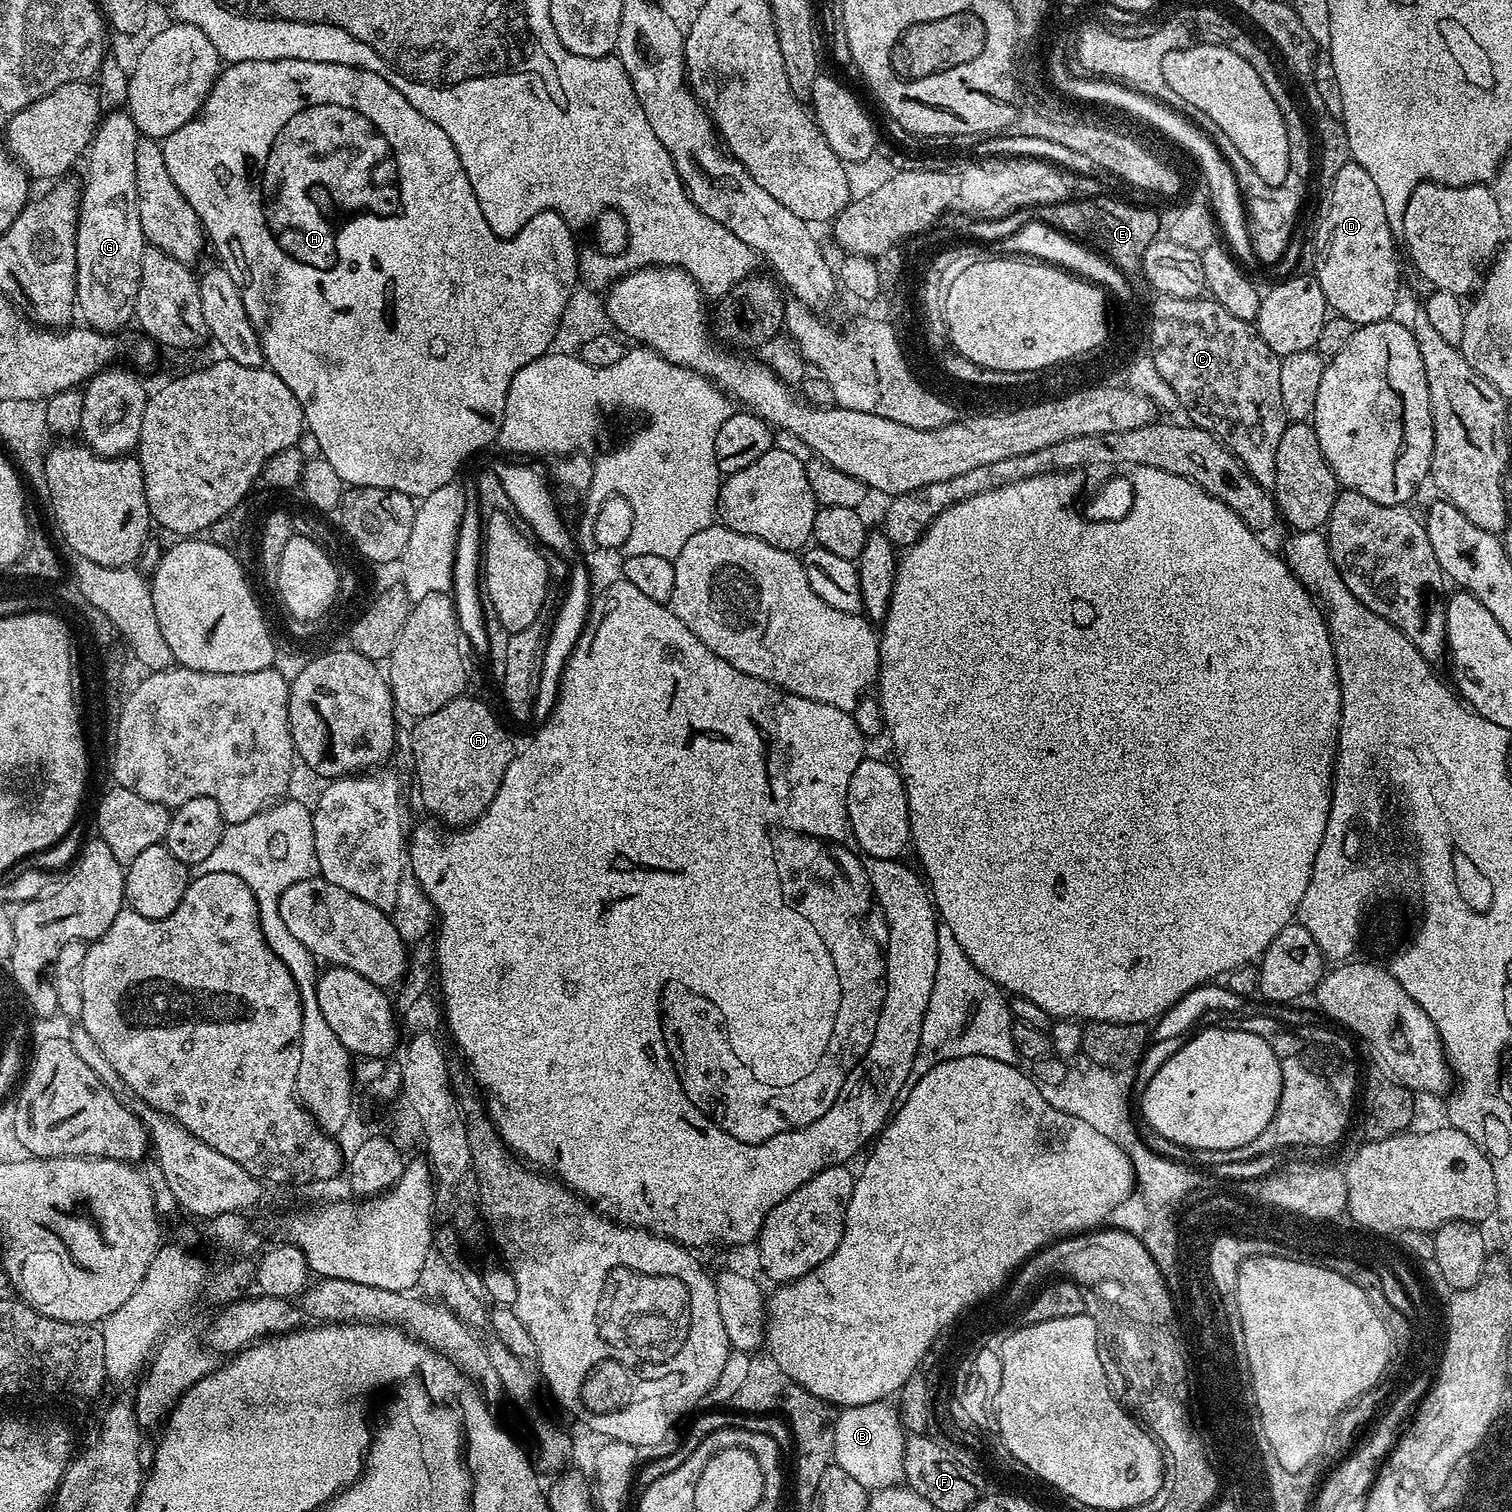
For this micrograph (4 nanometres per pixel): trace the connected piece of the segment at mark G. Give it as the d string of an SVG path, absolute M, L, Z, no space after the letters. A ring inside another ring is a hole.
M117 110L107 113L96 125L96 132L92 135L92 142L88 145L86 161L88 169L85 170L82 180L82 191L80 193L80 210L76 213L76 308L84 315L83 323L87 327L96 329L97 332L105 334L119 333L119 328L127 320L131 321L136 315L136 299L138 298L138 286L142 278L142 258L146 241L142 234L142 222L138 218L138 198L136 197L136 171L134 170L134 146L138 146L140 132L134 126L134 122L128 116L127 111Z

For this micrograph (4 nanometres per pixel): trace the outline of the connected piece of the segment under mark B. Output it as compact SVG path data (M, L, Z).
M880 1401L866 1403L858 1407L843 1408L839 1411L840 1416L838 1414L833 1423L835 1430L833 1461L840 1469L846 1470L850 1478L857 1479L858 1484L870 1492L895 1487L903 1481L904 1477L904 1454L907 1437L897 1407L890 1405L889 1401Z

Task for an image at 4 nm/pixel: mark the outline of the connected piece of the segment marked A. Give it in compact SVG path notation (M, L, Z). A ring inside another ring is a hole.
M471 694L456 696L446 702L442 710L434 710L434 714L419 717L415 724L416 729L412 732L412 760L416 763L416 784L420 787L420 800L424 803L425 810L430 815L437 816L432 818L441 825L449 824L449 829L468 827L483 814L490 802L494 802L494 794L498 794L498 786L502 786L506 766L510 766L514 755L507 730L500 725L499 718Z

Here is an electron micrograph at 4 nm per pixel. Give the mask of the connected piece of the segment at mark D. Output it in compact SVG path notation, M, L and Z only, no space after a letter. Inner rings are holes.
M1354 162L1346 163L1342 166L1342 170L1338 170L1338 174L1334 174L1334 178L1327 185L1328 197L1324 200L1324 209L1320 212L1320 225L1316 228L1316 269L1314 275L1318 286L1322 286L1322 294L1326 298L1329 309L1335 315L1342 318L1350 318L1350 322L1354 325L1373 324L1379 320L1389 319L1393 315L1392 312L1396 308L1396 299L1400 296L1400 264L1396 261L1396 244L1392 228L1386 222L1386 209L1382 206L1382 194L1378 194L1378 186L1374 186L1374 178L1370 178L1370 174L1366 174L1366 170L1362 170L1362 166L1358 166Z

